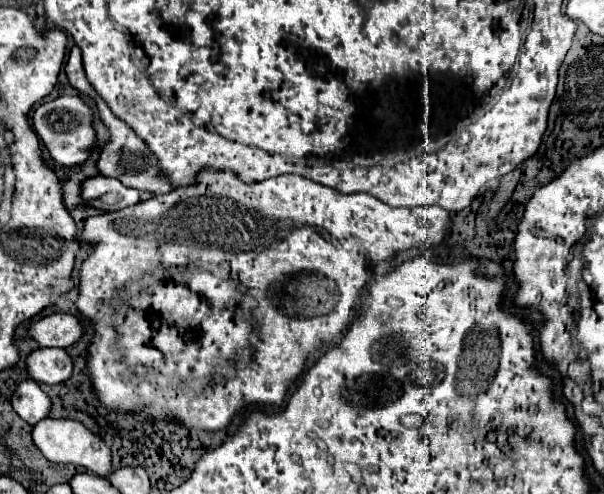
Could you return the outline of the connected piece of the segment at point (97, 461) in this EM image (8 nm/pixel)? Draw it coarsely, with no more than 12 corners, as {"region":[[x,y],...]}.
{"region":[[44,418],[32,440],[50,462],[98,476],[110,448],[80,422]]}

